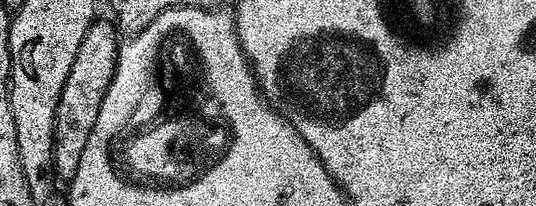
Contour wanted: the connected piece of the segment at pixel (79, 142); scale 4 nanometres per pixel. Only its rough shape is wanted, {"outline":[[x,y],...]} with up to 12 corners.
{"outline":[[93,21],[66,75],[52,168],[70,183],[114,79],[118,29]]}

